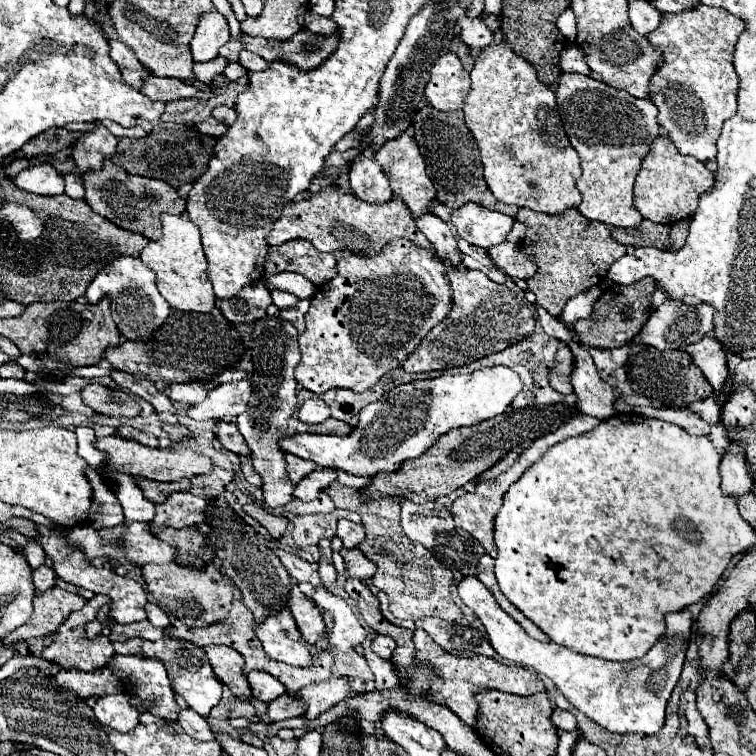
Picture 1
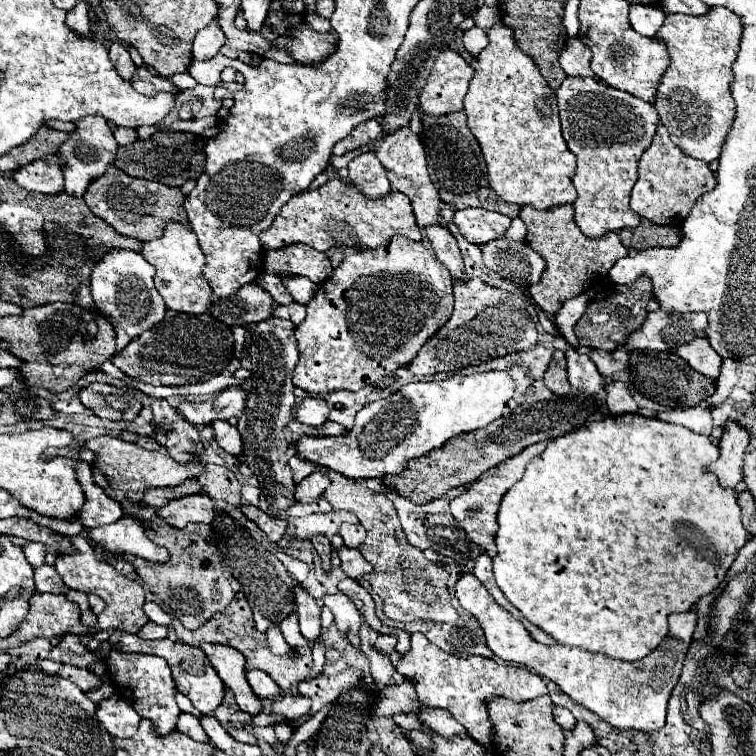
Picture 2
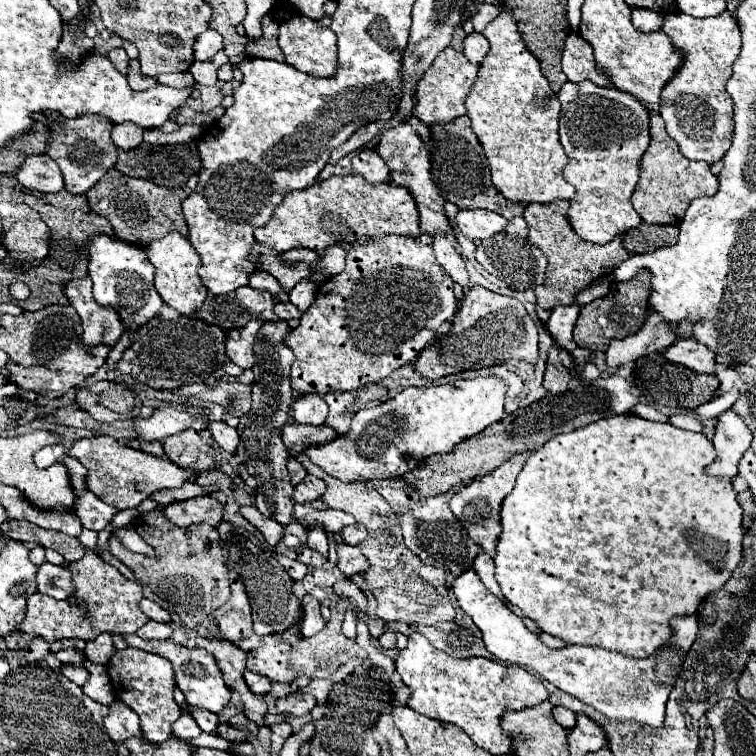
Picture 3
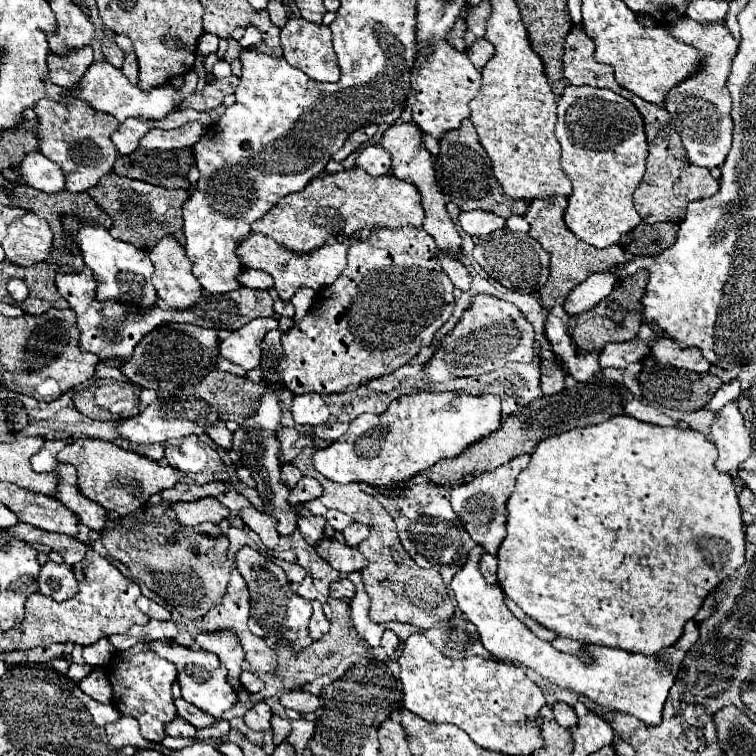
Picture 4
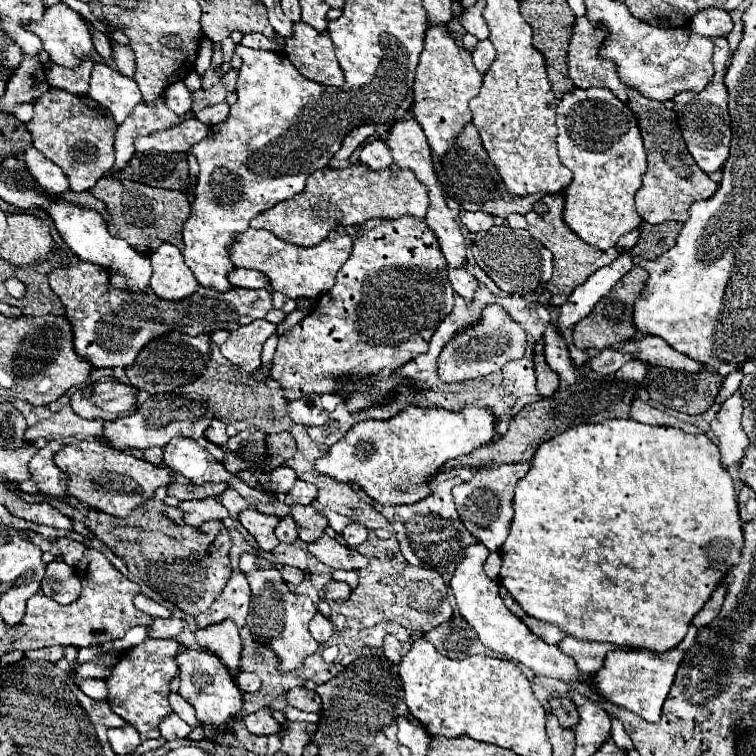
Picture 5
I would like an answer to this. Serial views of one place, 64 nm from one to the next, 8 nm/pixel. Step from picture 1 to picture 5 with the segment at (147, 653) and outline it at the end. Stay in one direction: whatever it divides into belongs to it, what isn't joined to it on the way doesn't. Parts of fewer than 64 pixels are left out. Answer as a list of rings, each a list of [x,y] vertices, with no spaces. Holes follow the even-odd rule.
[[[180,650],[174,660],[180,668],[180,696],[196,708],[196,716],[200,716],[202,726],[206,730],[222,724],[230,726],[228,722],[242,708],[242,694],[228,668],[224,668],[224,664],[220,662],[220,658],[202,650]]]

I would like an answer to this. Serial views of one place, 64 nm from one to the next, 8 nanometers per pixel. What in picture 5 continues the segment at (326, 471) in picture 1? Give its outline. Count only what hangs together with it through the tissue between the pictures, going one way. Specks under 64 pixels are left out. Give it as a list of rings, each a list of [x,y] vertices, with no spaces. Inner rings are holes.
[[[296,480],[294,488],[286,494],[284,502],[288,506],[292,506],[292,504],[310,504],[316,496],[318,496],[318,488],[314,484],[304,482],[304,480]]]

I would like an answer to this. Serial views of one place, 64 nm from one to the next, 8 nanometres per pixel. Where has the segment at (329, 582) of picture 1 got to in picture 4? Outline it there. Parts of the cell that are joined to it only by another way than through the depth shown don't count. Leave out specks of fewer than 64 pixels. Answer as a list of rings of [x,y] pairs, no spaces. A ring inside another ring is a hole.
[[[322,516],[298,518],[298,528],[310,546],[320,544],[320,540],[324,538],[324,524],[326,524],[326,520]]]

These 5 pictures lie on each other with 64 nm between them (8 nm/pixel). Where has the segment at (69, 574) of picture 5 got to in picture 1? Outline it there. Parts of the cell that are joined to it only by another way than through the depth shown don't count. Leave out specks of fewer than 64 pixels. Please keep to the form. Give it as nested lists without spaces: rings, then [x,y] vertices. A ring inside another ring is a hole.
[[[40,566],[40,568],[32,570],[32,580],[34,580],[34,586],[36,586],[38,592],[46,592],[48,588],[52,588],[54,586],[54,578],[56,578],[56,574],[48,566]]]

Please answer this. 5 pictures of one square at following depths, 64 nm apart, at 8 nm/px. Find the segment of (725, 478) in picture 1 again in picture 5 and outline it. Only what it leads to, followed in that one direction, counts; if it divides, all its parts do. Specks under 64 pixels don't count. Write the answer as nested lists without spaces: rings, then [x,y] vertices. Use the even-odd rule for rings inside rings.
[[[736,392],[734,396],[730,396],[730,398],[720,406],[716,418],[710,422],[710,430],[712,430],[712,434],[714,434],[716,440],[718,440],[718,448],[720,448],[720,454],[722,454],[720,464],[722,464],[724,468],[730,468],[730,466],[734,466],[736,462],[740,462],[740,460],[744,458],[746,448],[748,448],[748,436],[746,436],[744,430],[742,430],[742,398],[740,398],[740,392]]]

